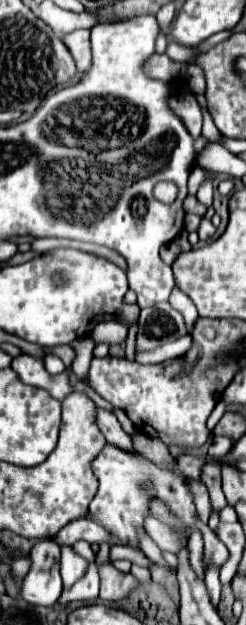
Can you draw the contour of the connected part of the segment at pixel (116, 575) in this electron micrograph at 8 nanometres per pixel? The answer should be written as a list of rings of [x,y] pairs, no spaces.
[[[112,565],[100,567],[100,599],[122,601],[138,587],[138,579],[132,573],[122,573]]]

